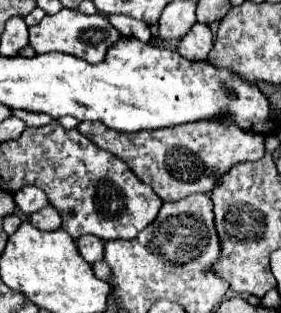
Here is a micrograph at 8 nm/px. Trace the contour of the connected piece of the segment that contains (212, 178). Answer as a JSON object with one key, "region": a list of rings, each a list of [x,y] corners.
{"region":[[[216,119],[210,123],[138,131],[134,135],[114,131],[102,123],[80,123],[78,131],[92,139],[98,147],[128,163],[134,175],[150,185],[162,201],[178,201],[192,193],[210,193],[220,183],[220,177],[234,165],[256,161],[264,155],[264,135],[246,133],[234,127],[234,123],[222,123]]]}

